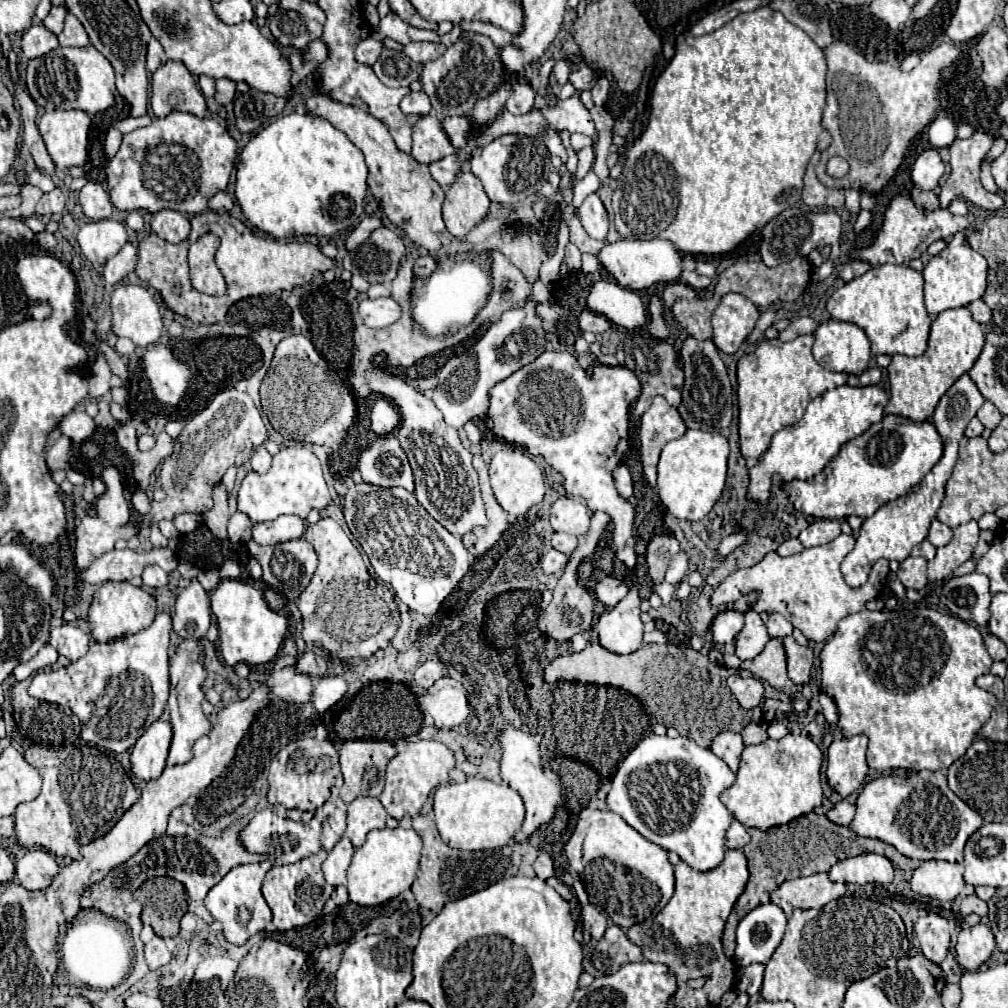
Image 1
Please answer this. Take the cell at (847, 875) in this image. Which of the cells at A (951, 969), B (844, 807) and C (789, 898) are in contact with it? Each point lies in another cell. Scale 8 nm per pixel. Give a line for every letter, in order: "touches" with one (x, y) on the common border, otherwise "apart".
A: apart
B: apart
C: touches (835, 881)

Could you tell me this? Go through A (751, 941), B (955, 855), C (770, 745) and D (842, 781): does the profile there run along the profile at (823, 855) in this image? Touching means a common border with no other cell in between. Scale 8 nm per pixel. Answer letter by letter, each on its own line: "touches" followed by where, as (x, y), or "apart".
A: touches (740, 920)
B: touches (885, 842)
C: touches (782, 824)
D: apart

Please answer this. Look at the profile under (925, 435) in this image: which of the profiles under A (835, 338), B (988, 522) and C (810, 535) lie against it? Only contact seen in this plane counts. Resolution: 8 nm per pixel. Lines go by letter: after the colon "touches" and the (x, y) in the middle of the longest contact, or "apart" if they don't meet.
A: apart
B: apart
C: touches (827, 518)

